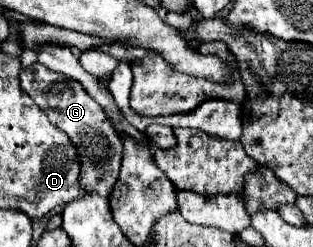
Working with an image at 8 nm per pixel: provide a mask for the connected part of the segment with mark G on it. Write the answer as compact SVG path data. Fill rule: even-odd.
M35 62L29 68L21 68L19 82L21 82L21 88L35 100L35 104L49 116L49 120L61 132L65 132L71 138L73 146L77 148L79 162L81 162L81 174L79 174L81 188L85 192L97 192L99 196L107 198L119 176L121 156L123 156L123 138L113 128L105 110L97 106L97 102L81 88L77 80L61 76L39 62Z

